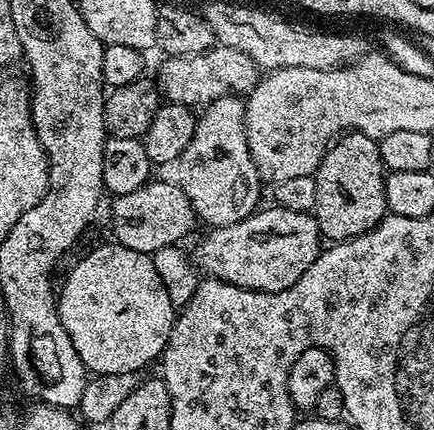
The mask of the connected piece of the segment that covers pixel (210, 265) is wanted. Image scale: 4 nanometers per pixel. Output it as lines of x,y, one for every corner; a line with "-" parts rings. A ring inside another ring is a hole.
269,205
266,211
258,209
235,225
215,227
204,233
206,235
194,245
193,253
191,251
194,268
202,276
221,279
248,291
282,291
295,285
295,281
299,281
299,277
303,277
303,273
311,269
311,265
323,250
323,236
312,214
295,213
291,209
283,209
276,205

